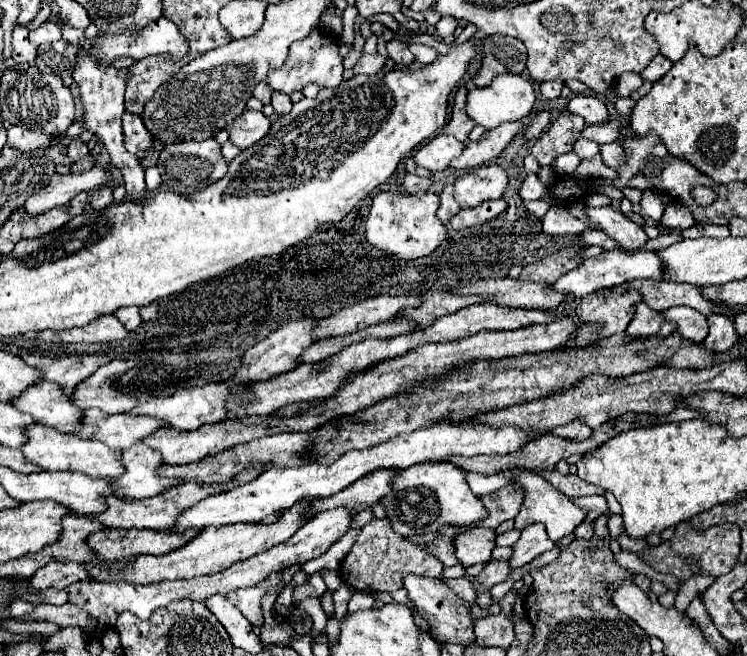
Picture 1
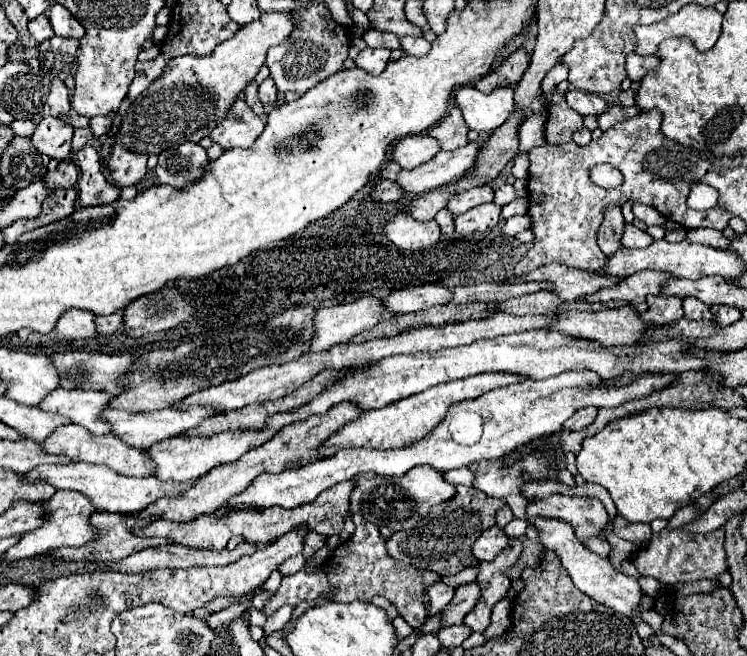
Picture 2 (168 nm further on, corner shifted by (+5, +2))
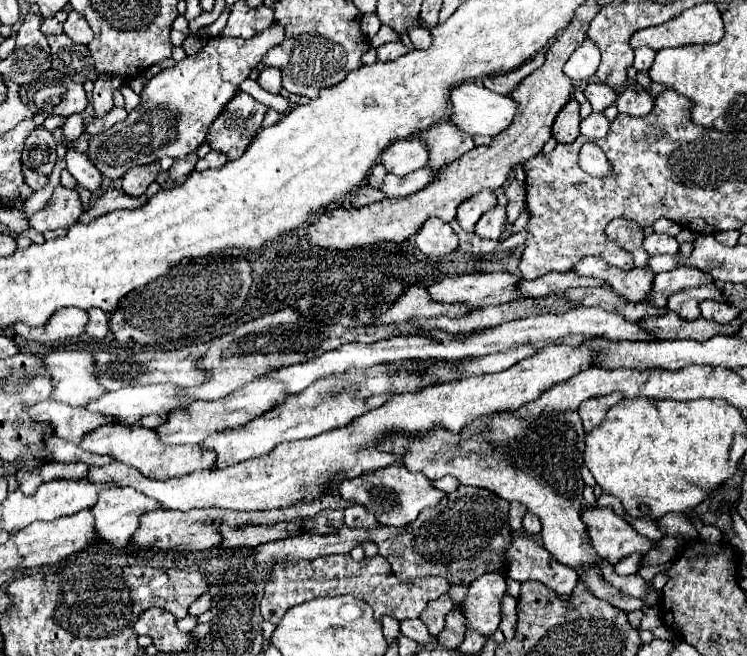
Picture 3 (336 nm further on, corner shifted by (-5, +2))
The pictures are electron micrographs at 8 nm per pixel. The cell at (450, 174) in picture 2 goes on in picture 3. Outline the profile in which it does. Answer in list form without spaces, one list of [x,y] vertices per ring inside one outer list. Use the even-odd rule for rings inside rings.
[[[422,168],[416,170],[414,174],[408,176],[396,176],[396,174],[386,174],[384,178],[384,186],[380,188],[382,192],[386,192],[386,198],[402,198],[402,196],[410,196],[422,188],[426,188],[428,184],[432,184],[442,168]]]

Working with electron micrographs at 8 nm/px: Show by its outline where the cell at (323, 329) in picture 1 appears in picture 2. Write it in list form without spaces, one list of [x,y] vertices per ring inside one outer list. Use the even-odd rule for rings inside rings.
[[[422,284],[416,288],[404,288],[404,290],[394,290],[388,298],[384,298],[384,306],[392,312],[408,314],[408,312],[418,312],[428,306],[436,304],[448,304],[452,300],[450,288],[442,284]]]

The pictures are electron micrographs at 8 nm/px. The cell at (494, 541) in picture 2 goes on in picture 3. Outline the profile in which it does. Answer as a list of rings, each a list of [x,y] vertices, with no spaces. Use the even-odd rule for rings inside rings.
[[[514,534],[510,548],[504,552],[508,564],[508,576],[524,582],[538,580],[548,588],[556,590],[564,598],[570,596],[578,582],[578,572],[562,566],[544,546],[540,546],[534,538]]]

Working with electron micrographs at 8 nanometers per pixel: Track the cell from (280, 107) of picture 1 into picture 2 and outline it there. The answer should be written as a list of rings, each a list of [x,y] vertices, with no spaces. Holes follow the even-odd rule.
[[[270,76],[258,86],[258,98],[264,106],[272,106],[276,102],[276,86]]]

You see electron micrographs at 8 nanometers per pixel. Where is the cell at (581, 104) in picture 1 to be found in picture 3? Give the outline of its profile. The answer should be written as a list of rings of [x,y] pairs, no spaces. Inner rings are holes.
[[[600,82],[588,84],[584,90],[584,96],[592,104],[594,112],[604,112],[604,108],[608,108],[616,102],[616,92],[610,86],[600,84]]]

